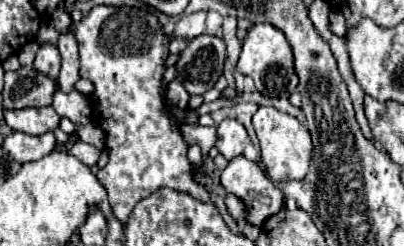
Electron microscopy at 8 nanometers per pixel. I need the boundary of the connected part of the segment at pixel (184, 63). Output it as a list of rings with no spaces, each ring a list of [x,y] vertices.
[[[200,35],[188,43],[176,61],[176,81],[184,83],[190,95],[202,95],[214,87],[222,75],[226,45],[220,37]]]

